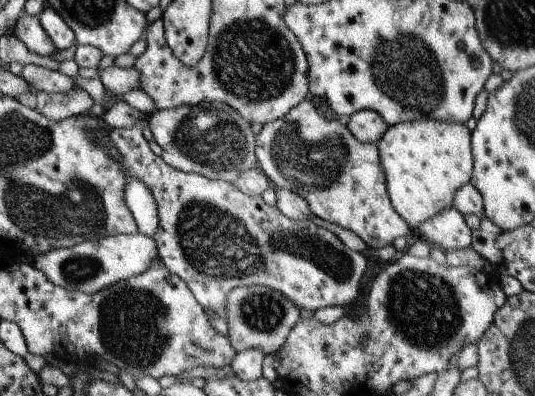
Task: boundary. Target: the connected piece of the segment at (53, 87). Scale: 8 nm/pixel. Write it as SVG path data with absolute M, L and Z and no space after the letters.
M24 65L19 76L27 82L28 86L45 93L65 93L77 88L69 76L43 66Z

